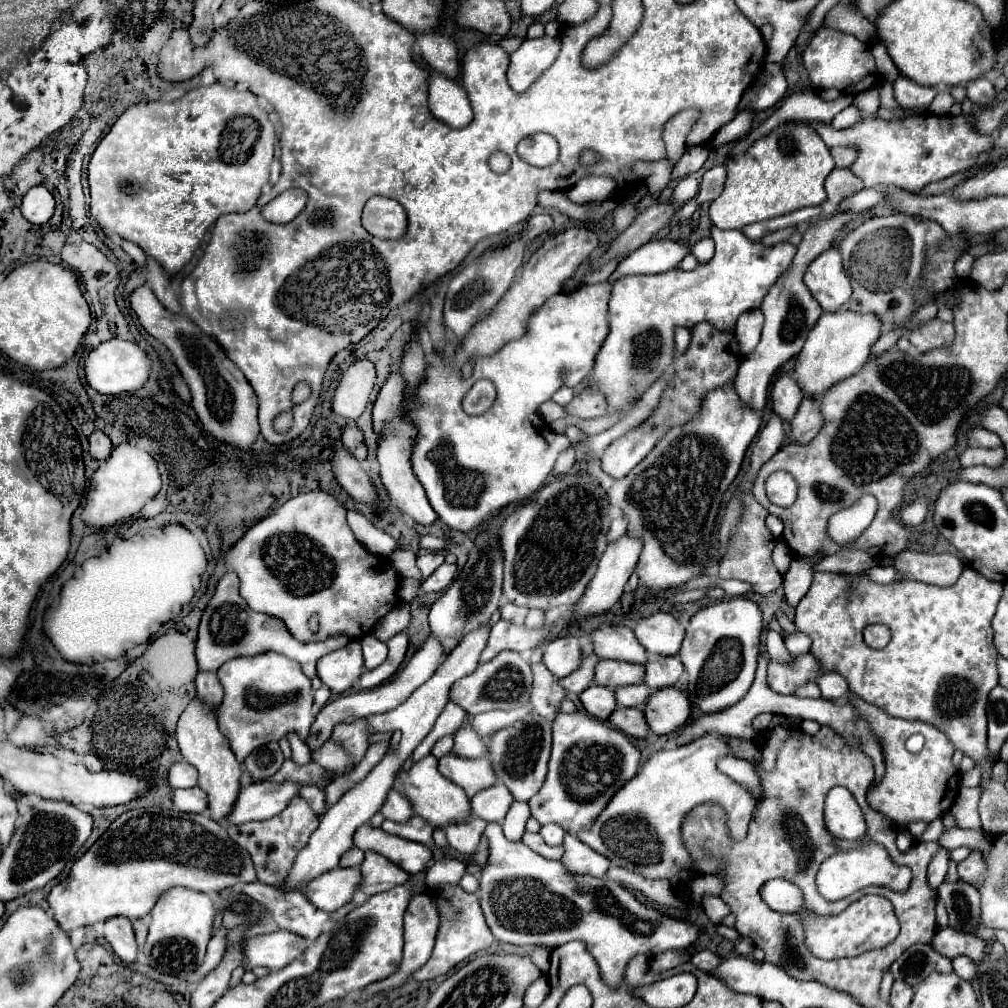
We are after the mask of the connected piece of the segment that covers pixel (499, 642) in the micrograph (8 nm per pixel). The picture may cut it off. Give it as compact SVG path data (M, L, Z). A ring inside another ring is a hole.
M500 619L490 633L488 645L482 651L480 661L490 661L494 655L498 655L504 649L512 649L512 651L528 651L538 647L550 633L550 625L542 625L538 629L528 629L524 625L514 625L510 621Z

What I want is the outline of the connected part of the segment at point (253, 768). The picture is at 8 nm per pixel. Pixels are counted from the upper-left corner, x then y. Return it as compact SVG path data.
M276 741L266 743L258 749L254 749L242 763L242 769L246 773L250 773L250 777L254 781L266 781L268 777L272 777L274 773L278 773L278 769L282 767L284 757L282 751L278 747Z

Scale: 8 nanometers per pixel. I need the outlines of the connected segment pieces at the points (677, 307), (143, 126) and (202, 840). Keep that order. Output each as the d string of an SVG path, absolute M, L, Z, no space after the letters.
M712 227L712 239L716 243L714 257L698 265L692 271L666 271L658 277L654 275L626 275L620 277L614 283L612 297L610 297L610 333L596 355L596 367L594 367L594 379L592 387L602 391L608 399L610 411L624 413L632 407L638 393L646 391L652 381L656 381L664 371L668 371L672 357L674 357L674 327L694 327L698 321L710 321L718 329L734 329L736 319L750 311L760 307L762 299L770 291L770 287L776 283L776 279L788 269L796 247L792 243L778 243L774 247L760 247L758 243L752 243L742 235L742 231L722 231L718 227Z
M214 83L210 87L196 87L172 103L160 103L160 101L138 103L118 117L118 121L112 125L110 133L100 141L100 145L96 147L96 151L88 163L88 183L90 183L90 197L92 197L90 213L108 235L118 235L122 239L128 239L128 241L140 245L150 257L154 257L164 267L164 271L174 275L184 265L190 263L190 259L194 257L196 249L200 247L206 231L214 225L214 221L220 215L246 213L246 211L256 207L258 197L260 197L260 189L264 183L268 183L270 163L274 159L274 143L276 143L274 125L270 123L268 113L260 107L256 95L252 95L250 91L236 91L236 89L224 87L222 83Z
M158 807L122 813L104 835L72 865L70 875L48 895L50 909L64 931L80 925L106 921L114 915L146 919L158 897L174 887L202 893L222 891L236 883L256 881L250 855L230 841L226 825L212 821L204 813L164 811Z

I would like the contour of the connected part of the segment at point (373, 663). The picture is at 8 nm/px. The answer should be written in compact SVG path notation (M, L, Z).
M374 635L362 637L362 651L364 651L364 667L366 669L378 667L380 663L386 661L386 655L388 655L386 643L378 641Z

